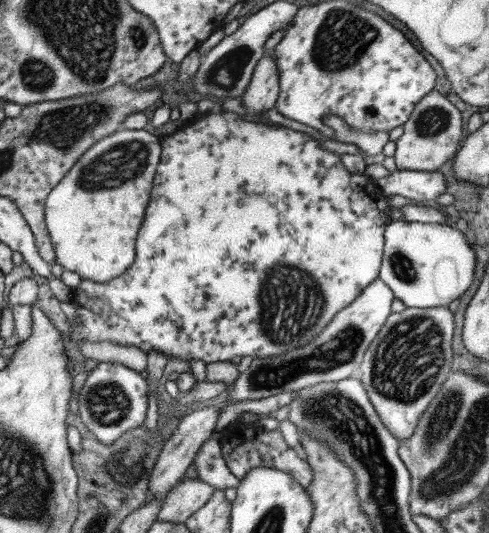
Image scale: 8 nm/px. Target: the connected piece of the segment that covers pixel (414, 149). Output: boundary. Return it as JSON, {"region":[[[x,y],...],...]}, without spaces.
{"region":[[[437,91],[427,92],[412,109],[408,120],[402,125],[402,134],[394,141],[392,158],[396,169],[408,171],[436,171],[442,164],[452,159],[458,140],[462,134],[460,112]]]}

